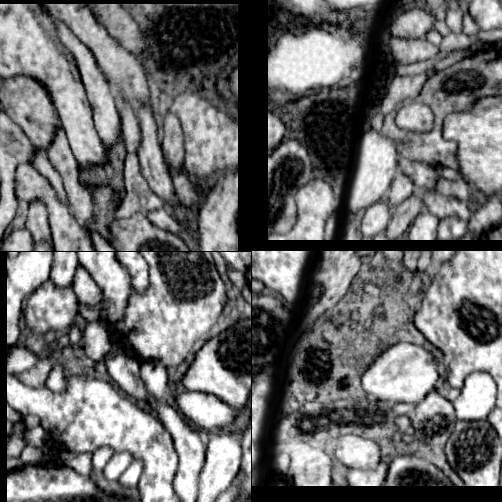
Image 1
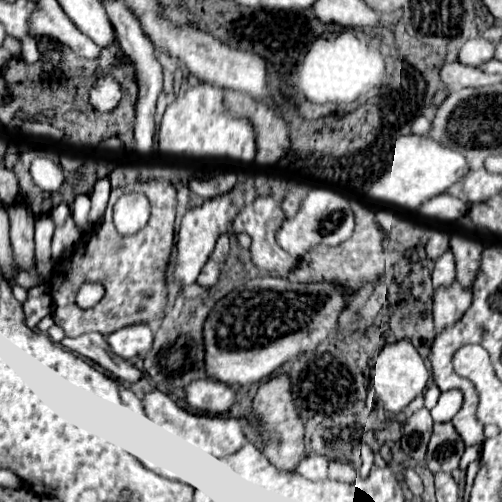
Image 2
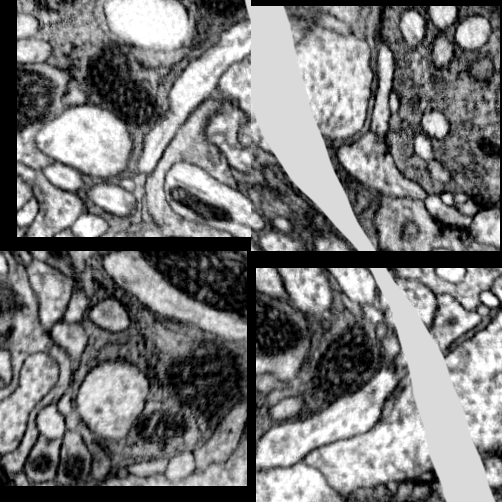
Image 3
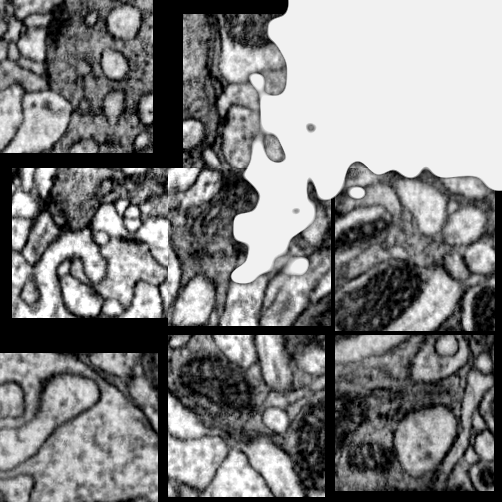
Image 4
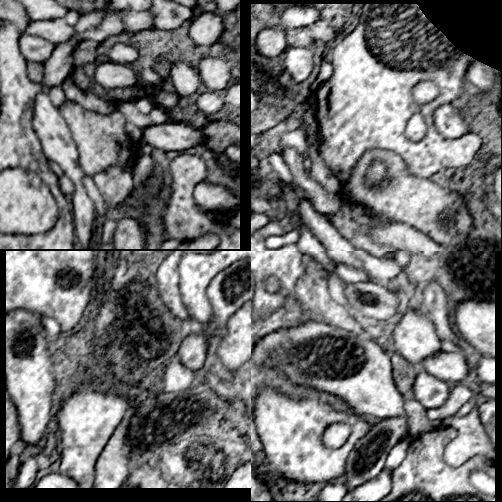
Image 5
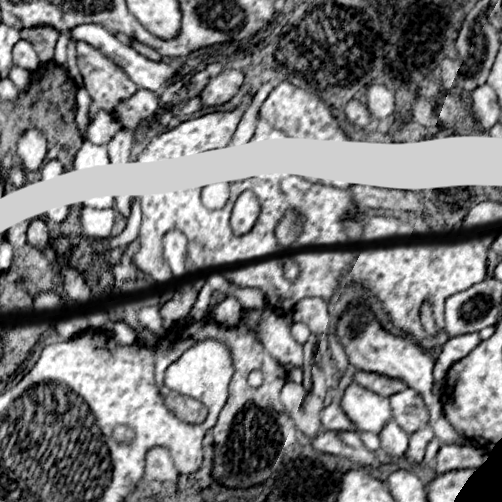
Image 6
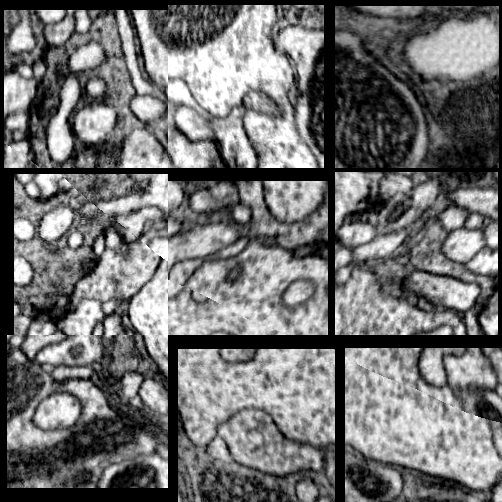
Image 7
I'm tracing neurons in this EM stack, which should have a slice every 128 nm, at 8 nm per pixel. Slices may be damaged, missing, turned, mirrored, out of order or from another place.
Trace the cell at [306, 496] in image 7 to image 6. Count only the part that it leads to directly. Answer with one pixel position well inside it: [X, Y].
[356, 113]

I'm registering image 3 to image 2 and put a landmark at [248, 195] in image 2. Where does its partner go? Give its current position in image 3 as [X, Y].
[253, 195]

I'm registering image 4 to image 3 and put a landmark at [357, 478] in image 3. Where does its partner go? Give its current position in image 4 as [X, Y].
[185, 481]

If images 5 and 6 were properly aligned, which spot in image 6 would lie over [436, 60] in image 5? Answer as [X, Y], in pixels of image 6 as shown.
[91, 454]

